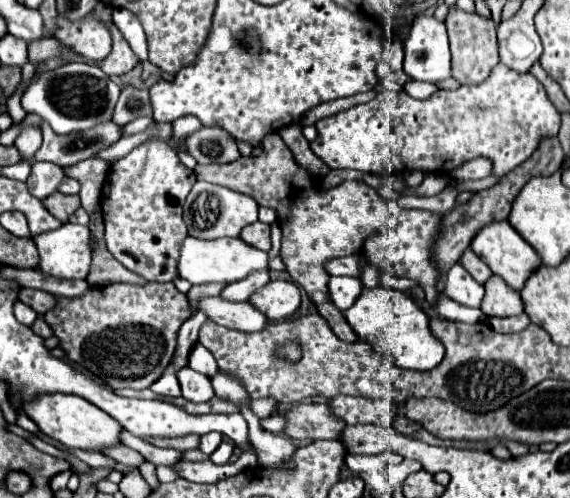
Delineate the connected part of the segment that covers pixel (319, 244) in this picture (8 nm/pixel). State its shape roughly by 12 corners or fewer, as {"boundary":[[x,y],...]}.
{"boundary":[[277,133],[197,179],[275,209],[279,257],[307,295],[325,263],[387,221],[363,181],[325,189]]}

